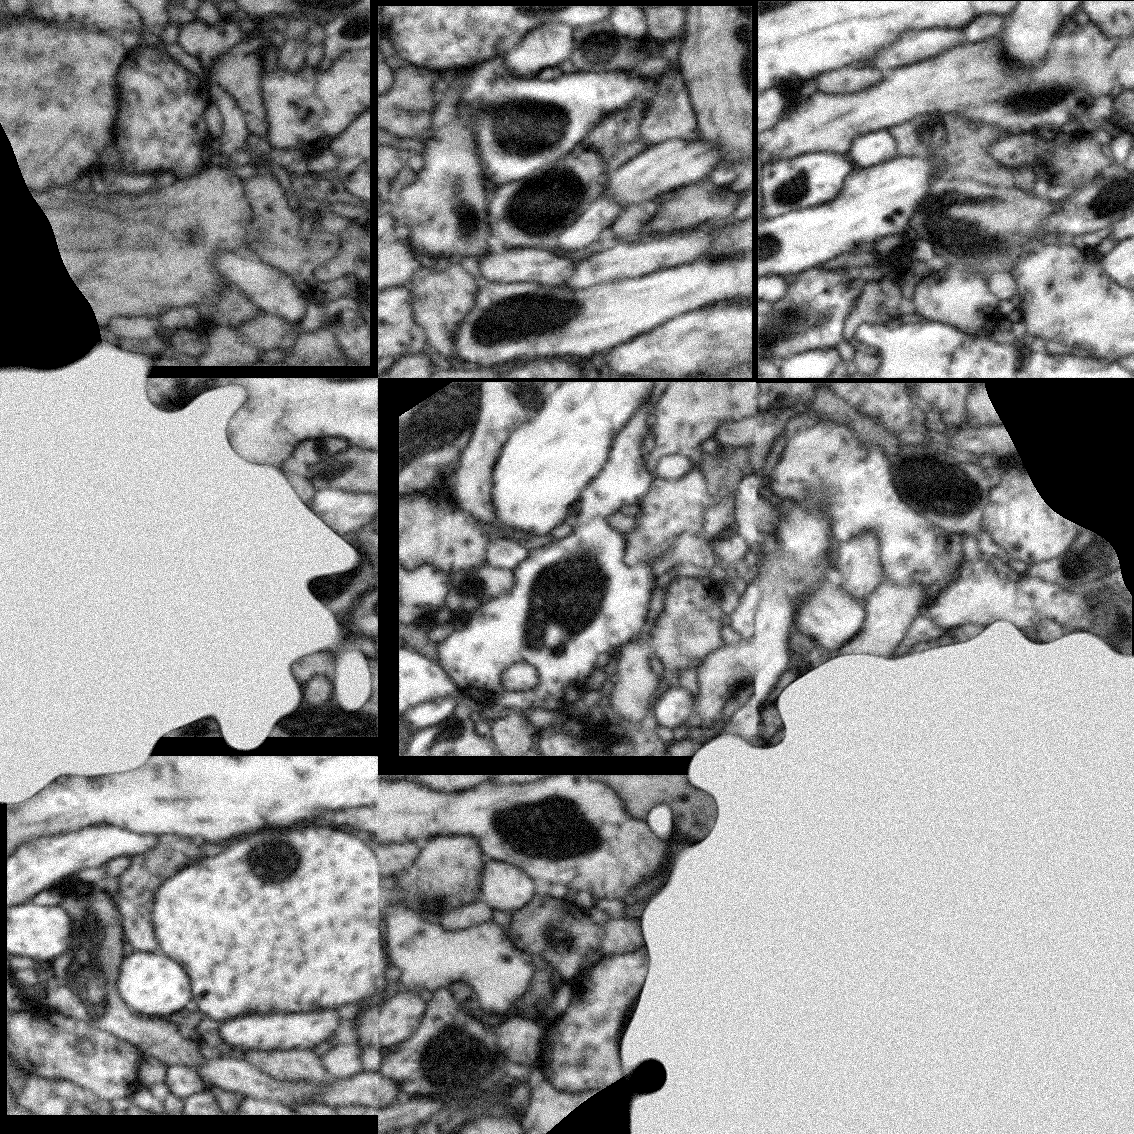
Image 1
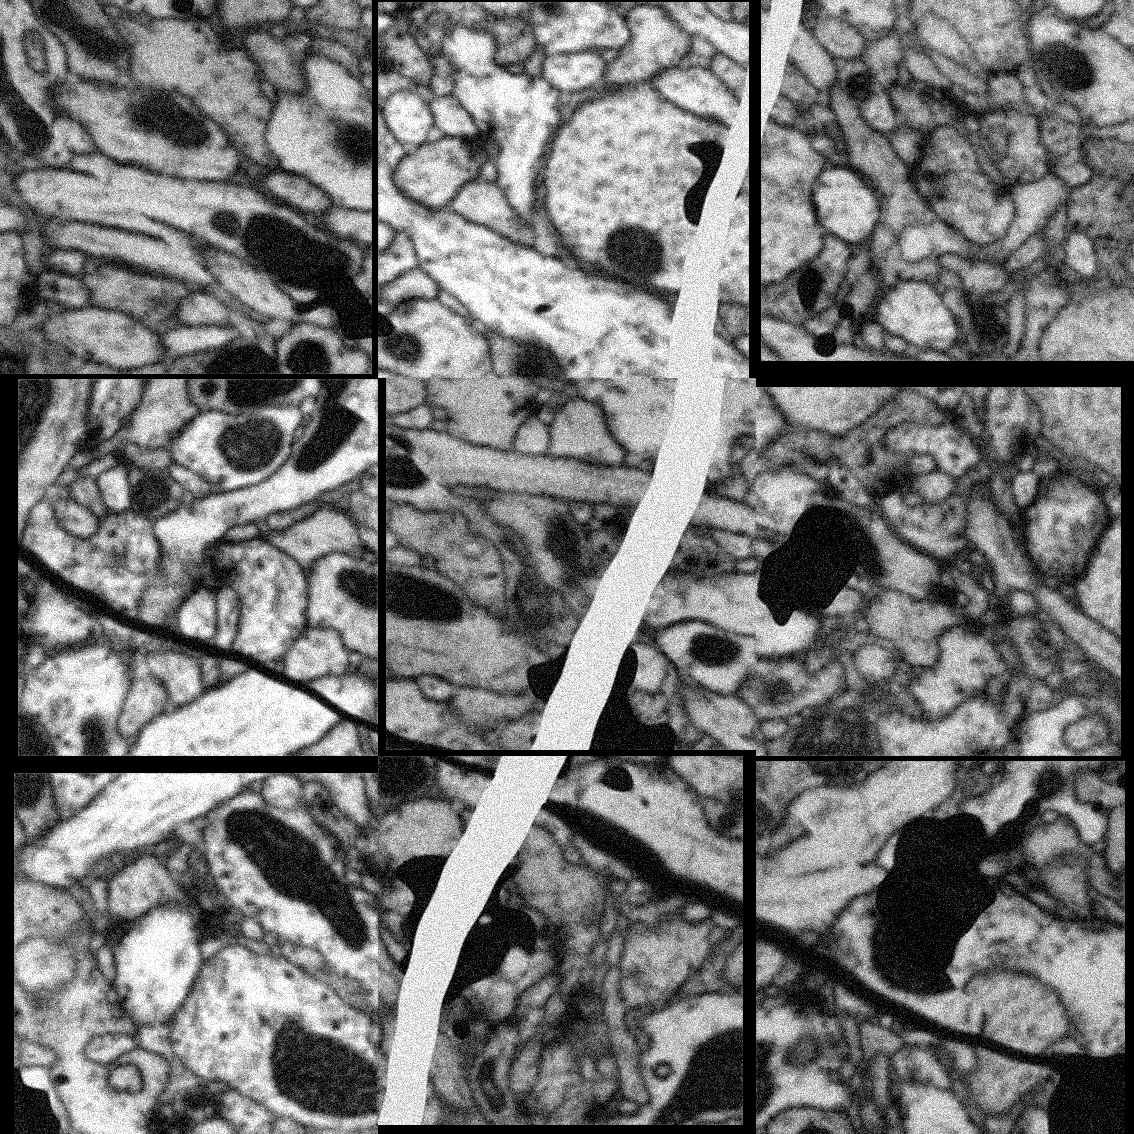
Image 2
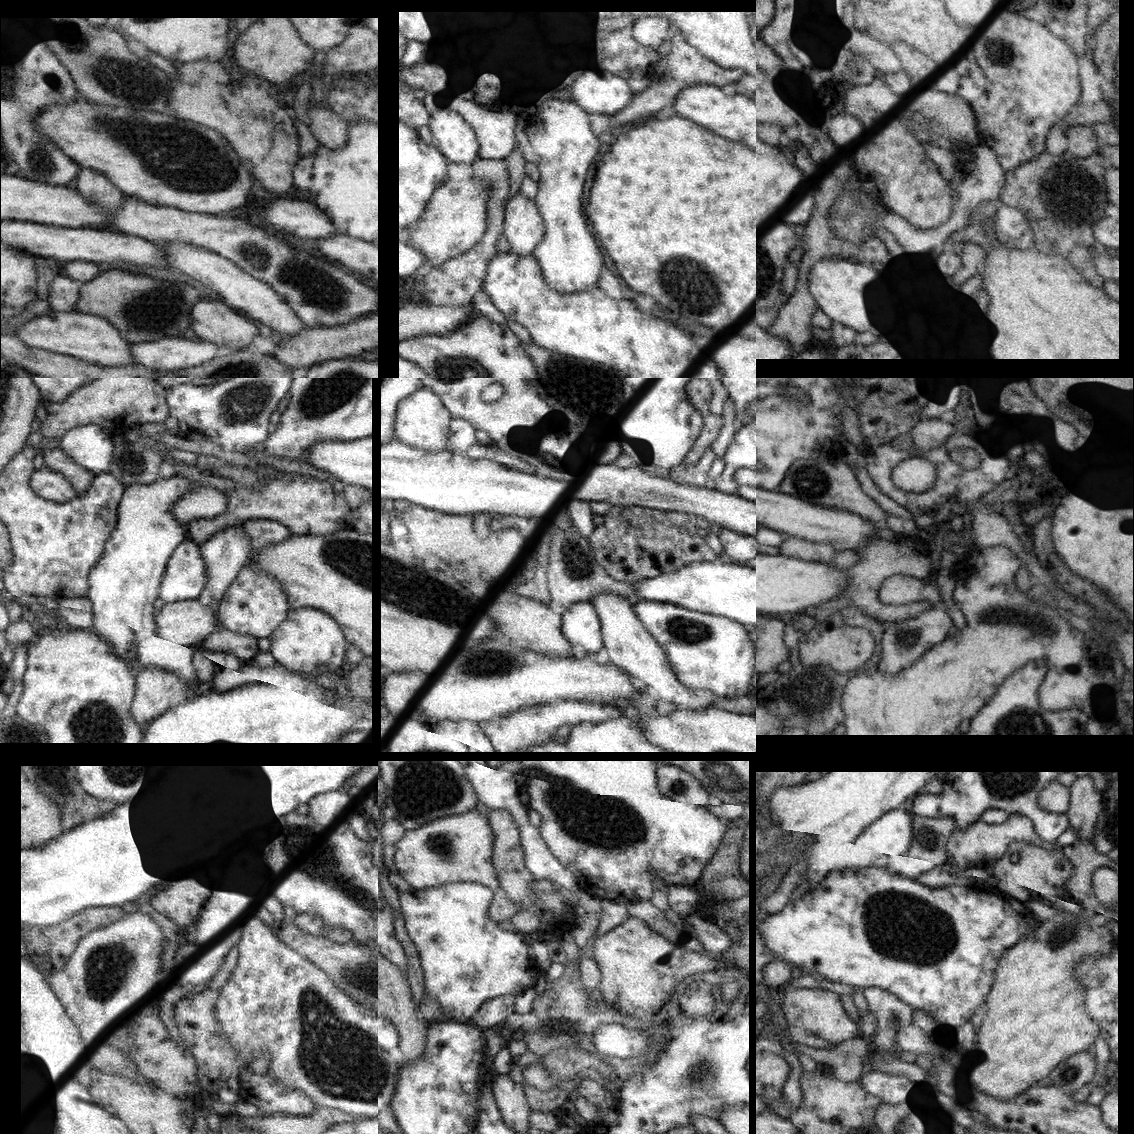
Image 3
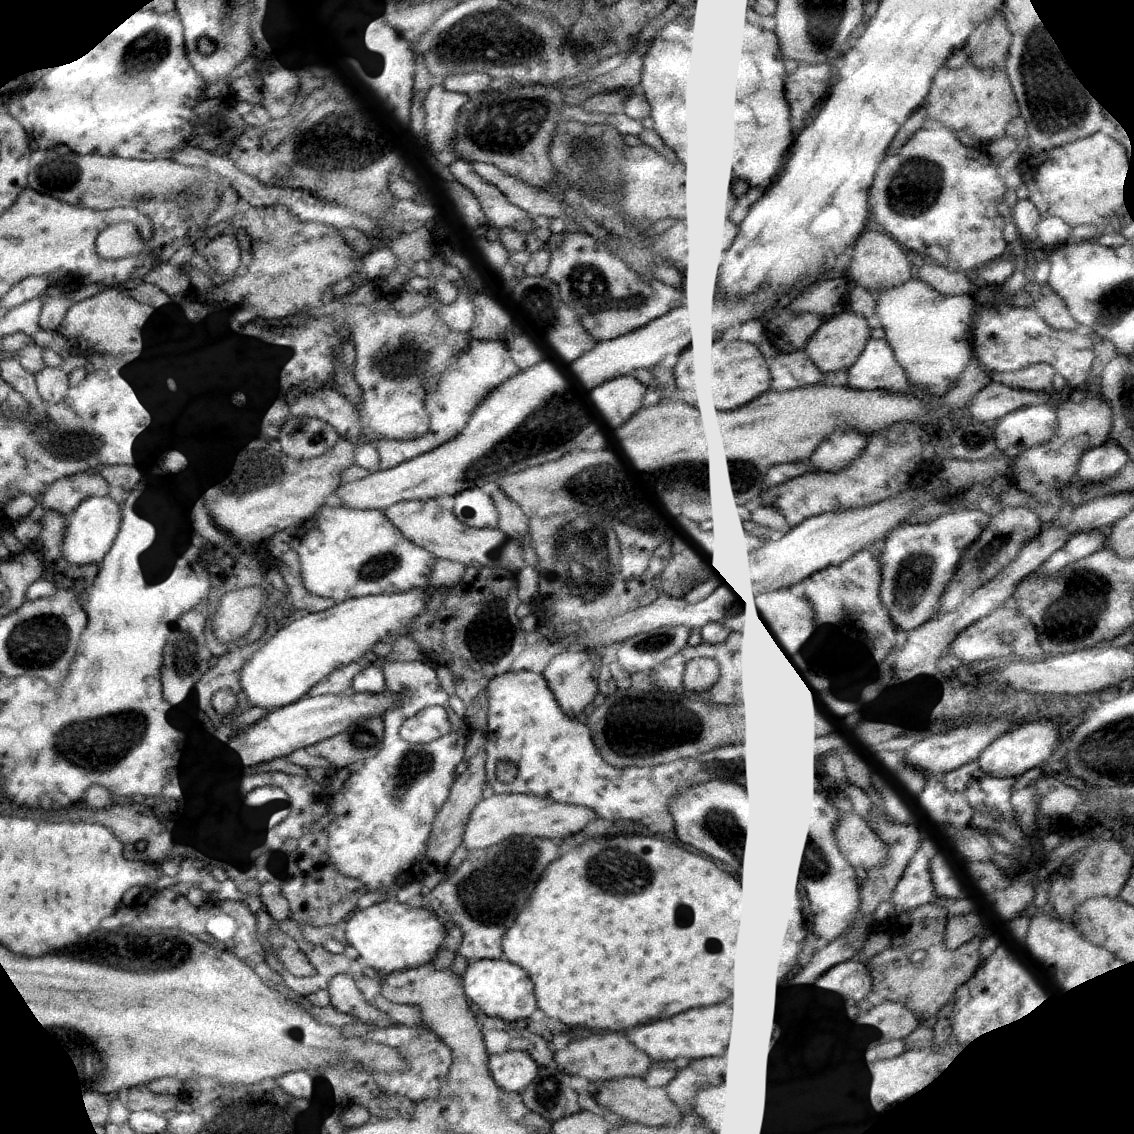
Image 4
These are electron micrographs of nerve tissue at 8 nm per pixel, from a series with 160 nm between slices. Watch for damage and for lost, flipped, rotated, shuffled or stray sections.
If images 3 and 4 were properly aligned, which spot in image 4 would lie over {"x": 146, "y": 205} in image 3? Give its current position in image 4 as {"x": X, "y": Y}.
{"x": 1133, "y": 691}

